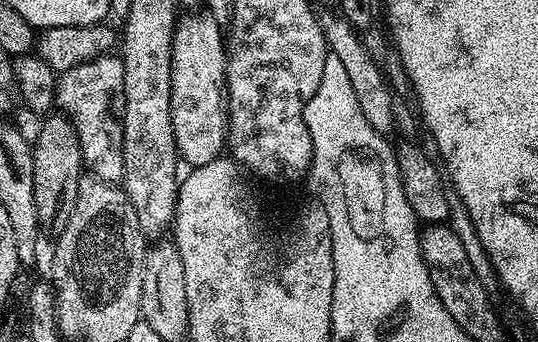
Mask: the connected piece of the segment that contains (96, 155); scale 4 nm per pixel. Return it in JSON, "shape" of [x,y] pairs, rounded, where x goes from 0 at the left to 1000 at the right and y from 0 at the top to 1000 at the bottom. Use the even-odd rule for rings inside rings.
{"shape":[[[217,158],[188,161],[141,202],[126,202],[108,219],[106,310],[113,333],[138,357],[145,409],[152,424],[152,471],[158,497],[188,535],[225,538],[234,518],[227,444],[227,319],[234,307],[230,272],[230,190]]]}

